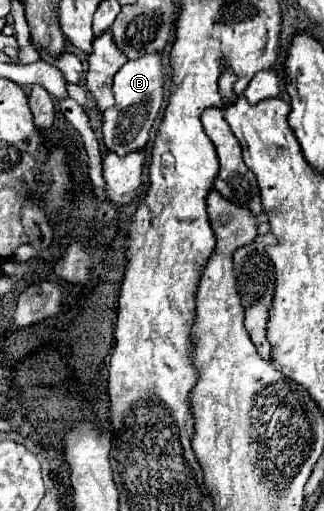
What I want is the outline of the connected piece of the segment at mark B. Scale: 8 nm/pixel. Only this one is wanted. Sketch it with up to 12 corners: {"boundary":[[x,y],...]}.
{"boundary":[[163,52],[123,64],[103,140],[123,156],[145,146],[169,76]]}

